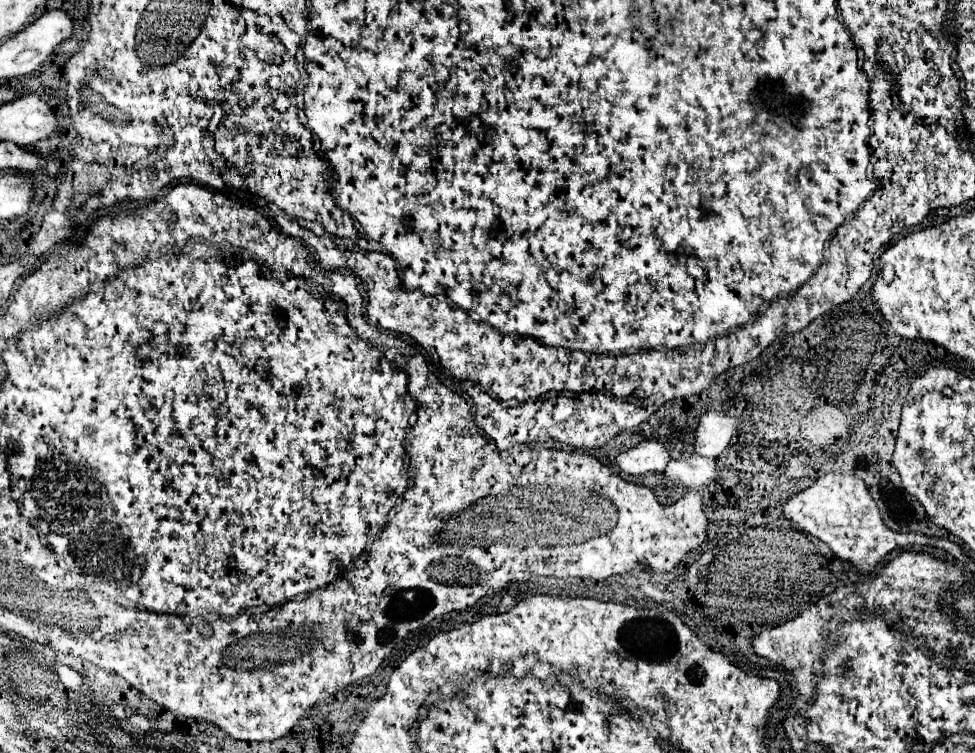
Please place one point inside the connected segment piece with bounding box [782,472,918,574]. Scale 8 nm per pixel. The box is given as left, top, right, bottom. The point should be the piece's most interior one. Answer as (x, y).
(838, 509)

